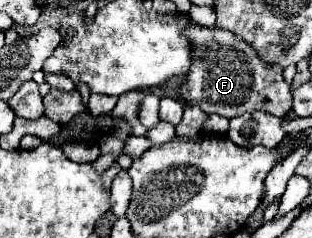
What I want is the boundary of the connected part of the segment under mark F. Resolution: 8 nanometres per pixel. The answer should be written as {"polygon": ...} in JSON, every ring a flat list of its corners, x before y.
{"polygon":[[191,23,187,35,195,39,195,49,199,51,191,53,195,67,189,73,187,83,181,87,181,95,187,99,189,105,199,105,205,113,217,113,227,119,255,109,273,111,279,117,289,113,293,99,289,83,285,83,281,75,281,67,271,67,263,63,251,49,251,45,247,45,231,31,223,31,217,27,209,29]]}

